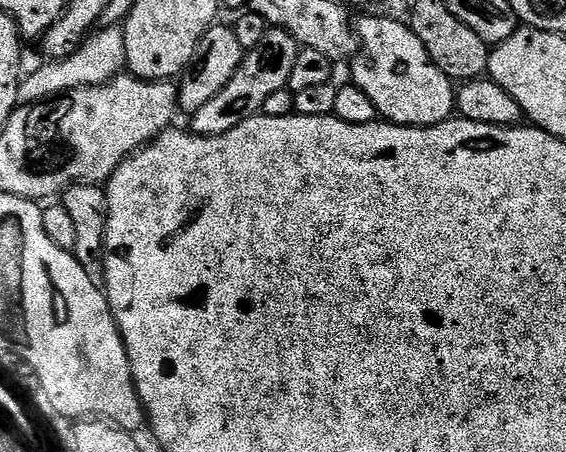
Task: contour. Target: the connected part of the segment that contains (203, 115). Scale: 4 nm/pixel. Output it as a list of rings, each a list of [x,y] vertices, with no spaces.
[[[267,30],[264,41],[260,41],[256,49],[243,54],[242,63],[236,69],[232,81],[228,81],[228,85],[224,85],[224,89],[220,89],[220,93],[208,101],[208,105],[203,105],[199,111],[189,116],[189,130],[196,135],[228,133],[228,129],[240,125],[242,120],[259,114],[264,101],[268,101],[272,93],[287,90],[286,82],[288,77],[292,77],[292,65],[296,65],[299,50],[298,42],[286,31]]]

